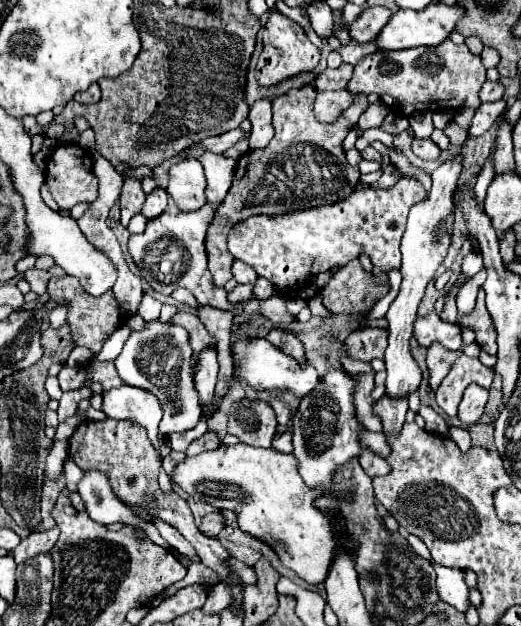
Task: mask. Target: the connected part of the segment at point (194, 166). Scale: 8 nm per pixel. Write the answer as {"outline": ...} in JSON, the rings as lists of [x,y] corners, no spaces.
{"outline":[[[192,157],[184,159],[182,163],[174,165],[168,173],[170,173],[170,183],[166,191],[182,213],[190,213],[206,205],[206,197],[204,197],[206,179],[198,159]]]}

